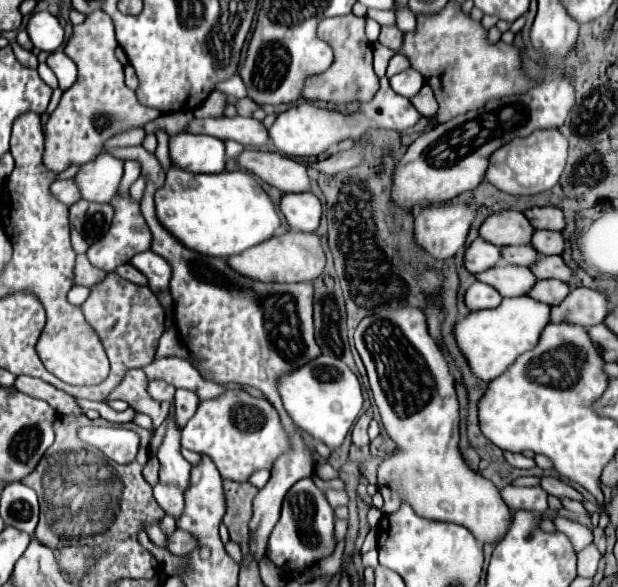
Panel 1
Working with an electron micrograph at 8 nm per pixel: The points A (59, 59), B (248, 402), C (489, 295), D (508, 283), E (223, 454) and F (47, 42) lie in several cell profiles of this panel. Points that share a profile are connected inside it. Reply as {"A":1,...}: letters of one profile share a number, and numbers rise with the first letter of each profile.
{"A":1,"B":2,"C":3,"D":4,"E":2,"F":5}

